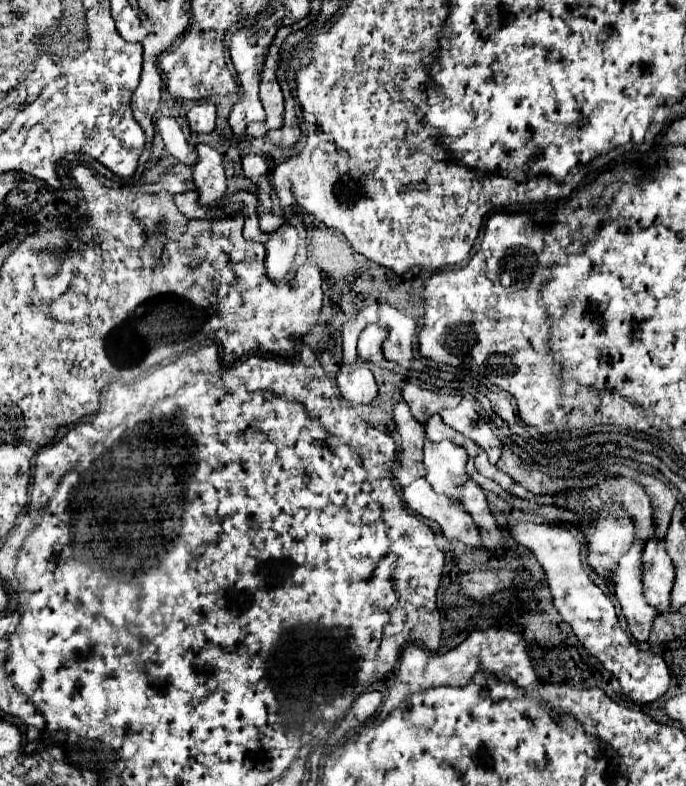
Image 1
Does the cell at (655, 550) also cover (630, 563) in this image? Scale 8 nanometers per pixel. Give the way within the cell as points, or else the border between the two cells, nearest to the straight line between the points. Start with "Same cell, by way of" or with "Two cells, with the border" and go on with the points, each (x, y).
Two cells, with the border (644, 545), (641, 558), (644, 599), (659, 614)

